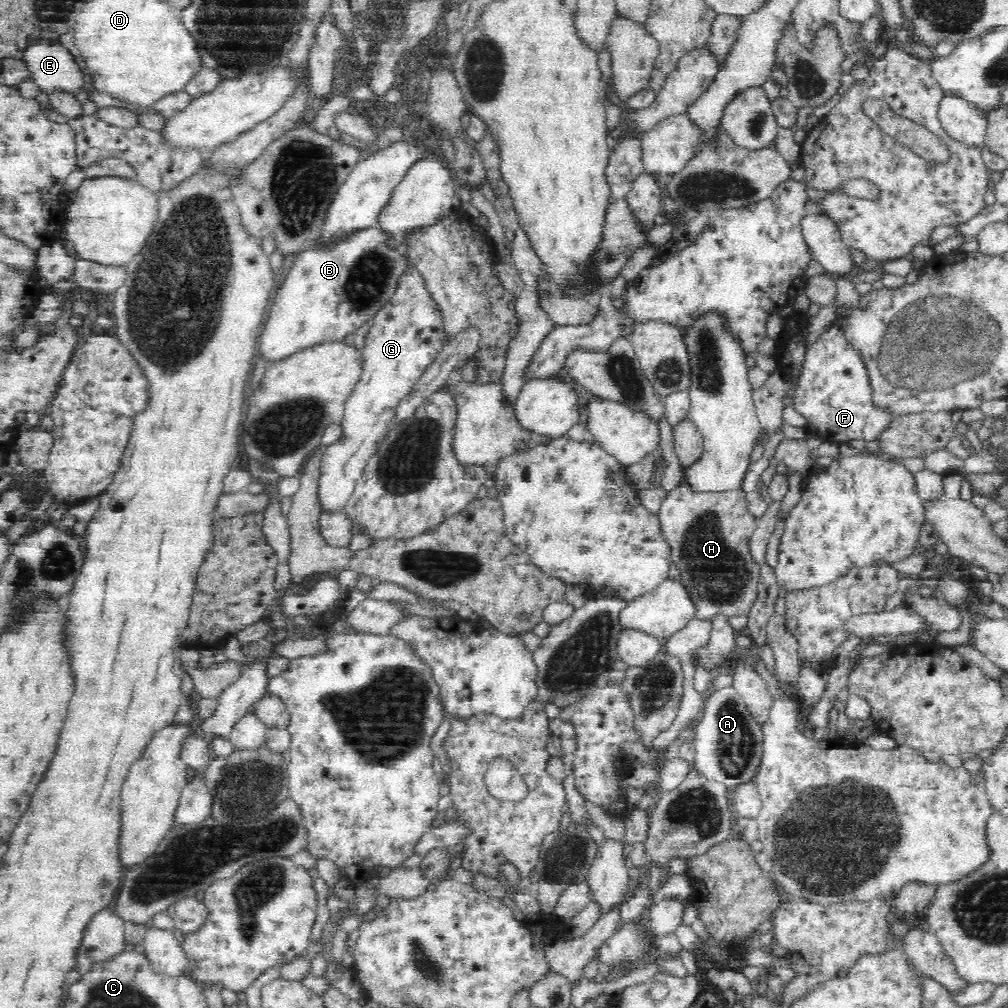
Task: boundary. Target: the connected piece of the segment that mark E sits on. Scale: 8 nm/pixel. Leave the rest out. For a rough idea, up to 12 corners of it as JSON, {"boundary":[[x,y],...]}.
{"boundary":[[61,42],[22,55],[41,92],[76,95],[86,76]]}

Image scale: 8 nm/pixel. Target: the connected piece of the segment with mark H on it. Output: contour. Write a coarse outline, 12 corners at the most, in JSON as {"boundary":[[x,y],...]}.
{"boundary":[[744,492],[663,495],[695,618],[748,614],[760,563]]}

